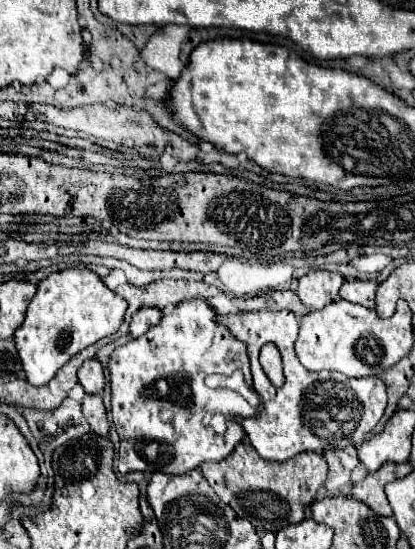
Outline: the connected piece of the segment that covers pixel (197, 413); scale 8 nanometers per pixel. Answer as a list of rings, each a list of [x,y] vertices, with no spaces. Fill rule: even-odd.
[[[190,299],[176,305],[172,315],[162,317],[162,321],[150,329],[144,337],[132,339],[126,345],[118,347],[110,357],[110,383],[112,383],[112,421],[120,435],[118,449],[118,471],[122,475],[130,471],[162,471],[174,475],[186,475],[192,469],[198,469],[202,461],[222,461],[226,459],[238,443],[246,439],[244,427],[236,421],[236,417],[252,417],[256,409],[252,409],[246,401],[212,401],[210,389],[204,385],[206,373],[234,373],[242,369],[246,377],[250,375],[250,359],[246,343],[236,339],[230,329],[216,321],[216,311],[204,299]],[[158,383],[164,385],[166,391],[160,389]],[[226,421],[226,429],[218,431]]]

